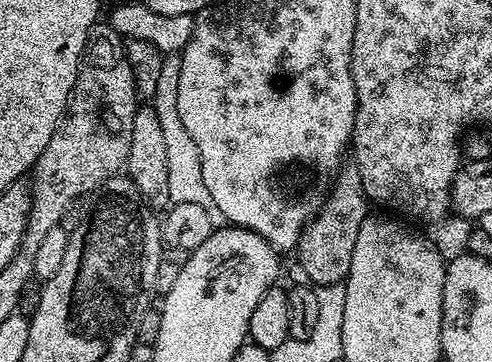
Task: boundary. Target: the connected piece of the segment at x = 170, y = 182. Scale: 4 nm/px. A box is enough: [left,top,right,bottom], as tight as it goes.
[151,56,222,224]

